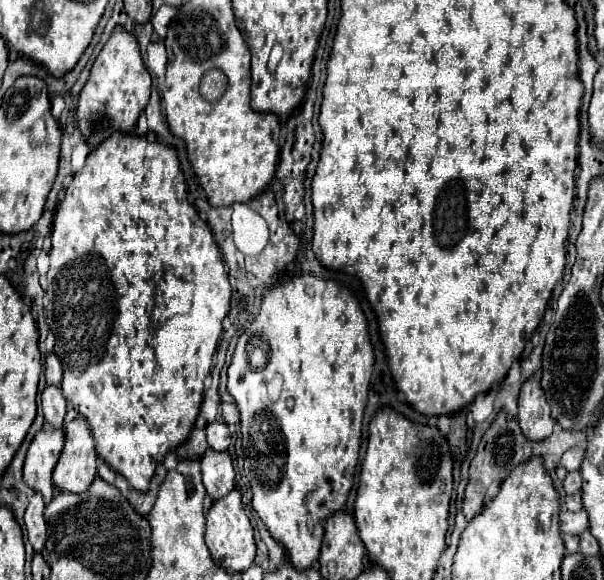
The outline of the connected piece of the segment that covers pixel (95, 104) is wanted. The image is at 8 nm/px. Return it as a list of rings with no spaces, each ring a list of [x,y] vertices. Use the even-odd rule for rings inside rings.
[[[117,25],[109,41],[103,45],[101,53],[97,55],[91,67],[91,75],[79,97],[77,121],[83,139],[93,143],[93,147],[97,147],[115,131],[121,133],[133,131],[139,113],[145,109],[149,101],[149,91],[151,91],[151,77],[141,61],[139,45],[125,27]]]

